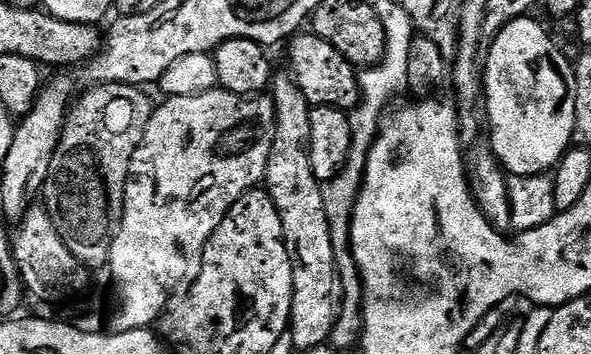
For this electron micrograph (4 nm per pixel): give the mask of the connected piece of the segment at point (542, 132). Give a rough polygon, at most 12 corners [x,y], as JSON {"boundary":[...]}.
{"boundary":[[517,18],[488,43],[491,149],[518,178],[573,140],[553,42]]}

